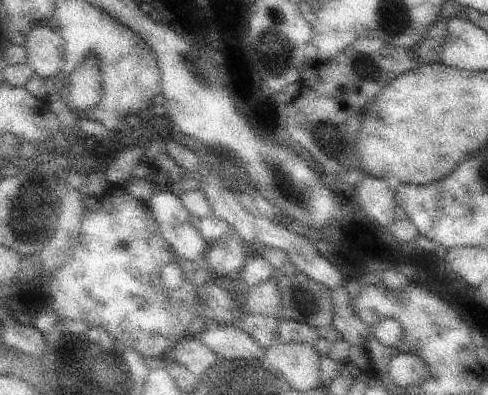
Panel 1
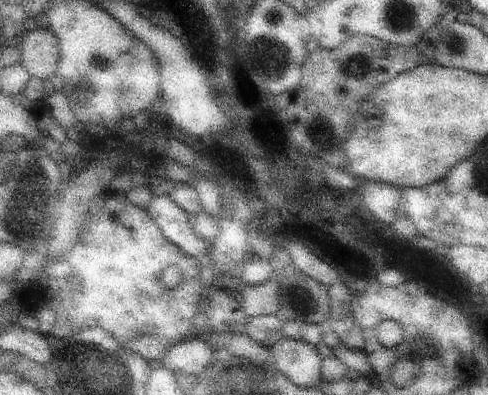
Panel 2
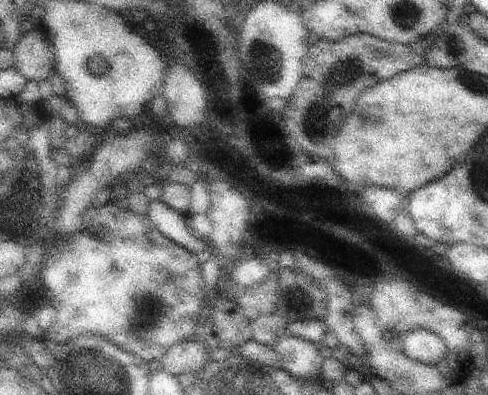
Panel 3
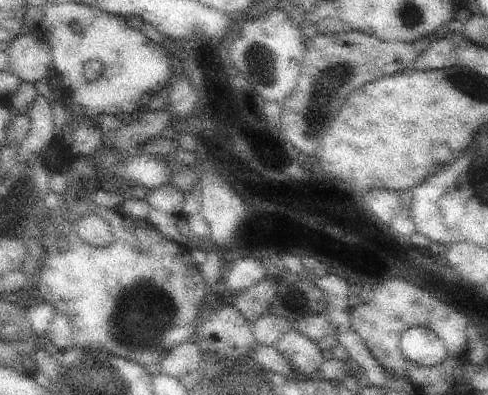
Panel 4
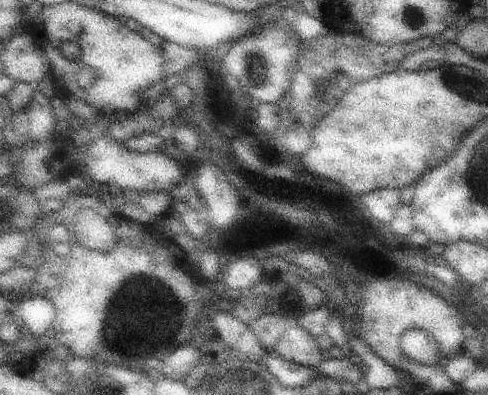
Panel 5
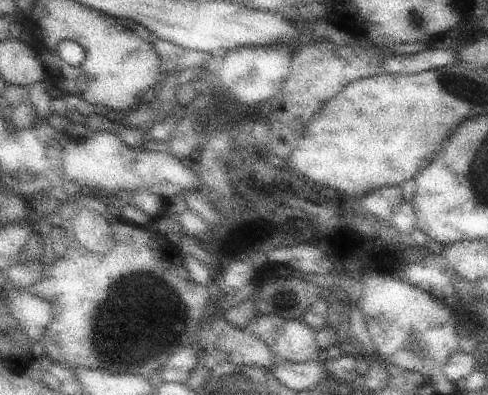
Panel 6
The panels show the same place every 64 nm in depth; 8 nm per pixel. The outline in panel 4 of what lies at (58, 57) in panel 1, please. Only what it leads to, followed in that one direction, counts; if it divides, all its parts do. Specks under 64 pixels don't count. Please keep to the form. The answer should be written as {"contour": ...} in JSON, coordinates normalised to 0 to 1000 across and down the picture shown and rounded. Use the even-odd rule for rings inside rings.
{"contour":[[[39,86],[14,111],[18,142],[18,187],[31,187],[43,208],[72,213],[84,197],[109,187],[109,137],[100,111],[64,86]]]}

